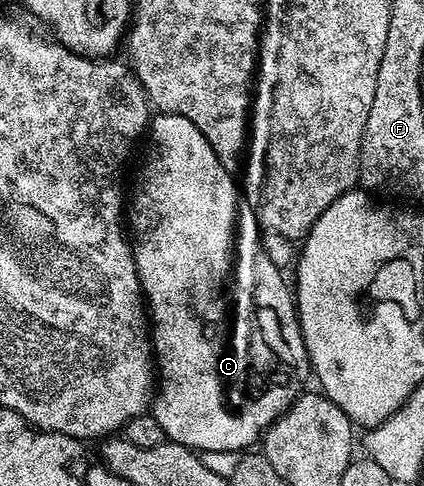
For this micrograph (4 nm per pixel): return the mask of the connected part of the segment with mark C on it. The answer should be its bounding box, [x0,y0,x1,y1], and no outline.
[128,113,308,451]

